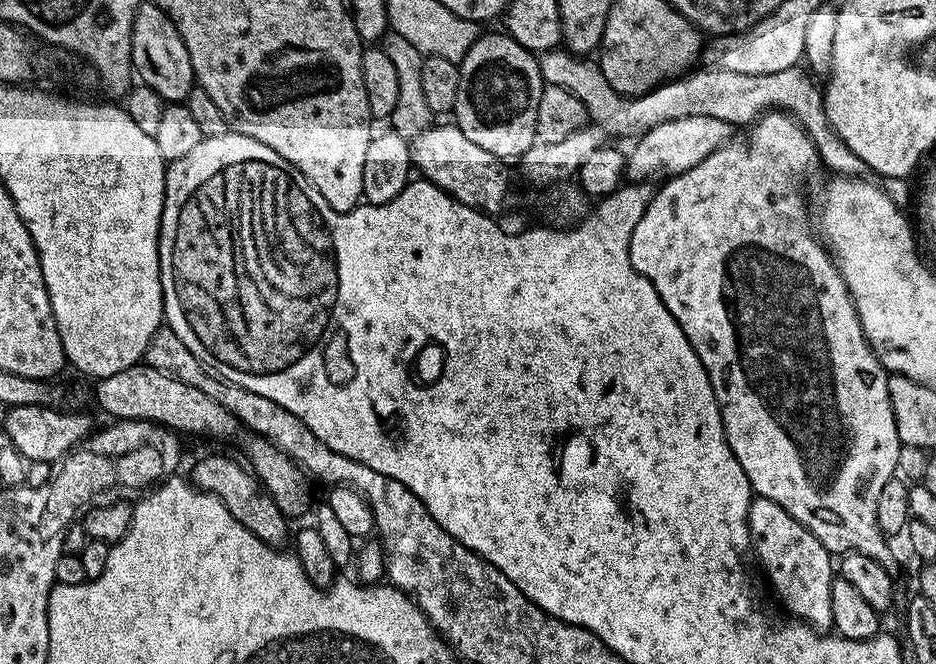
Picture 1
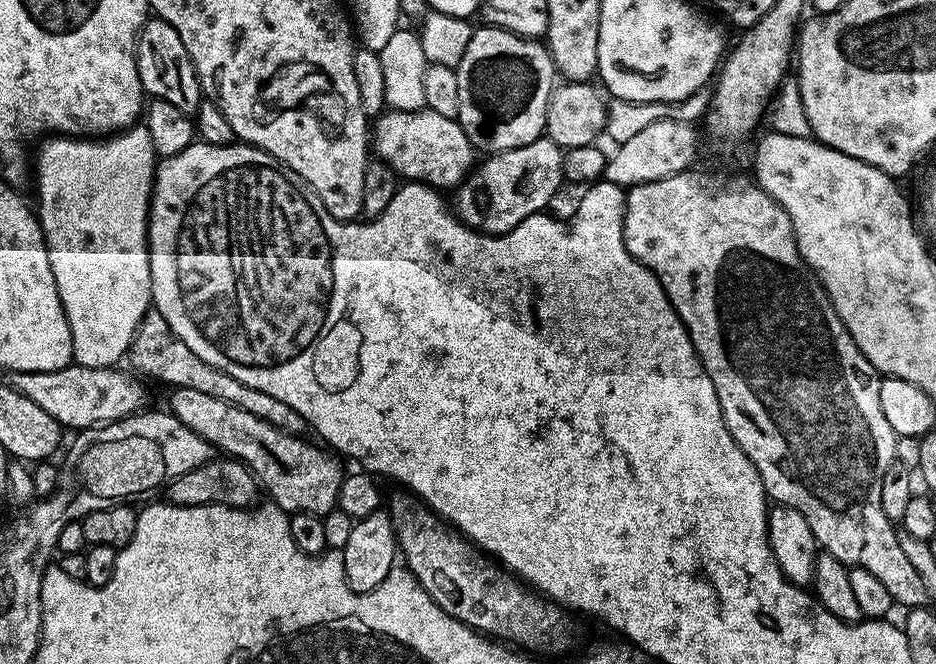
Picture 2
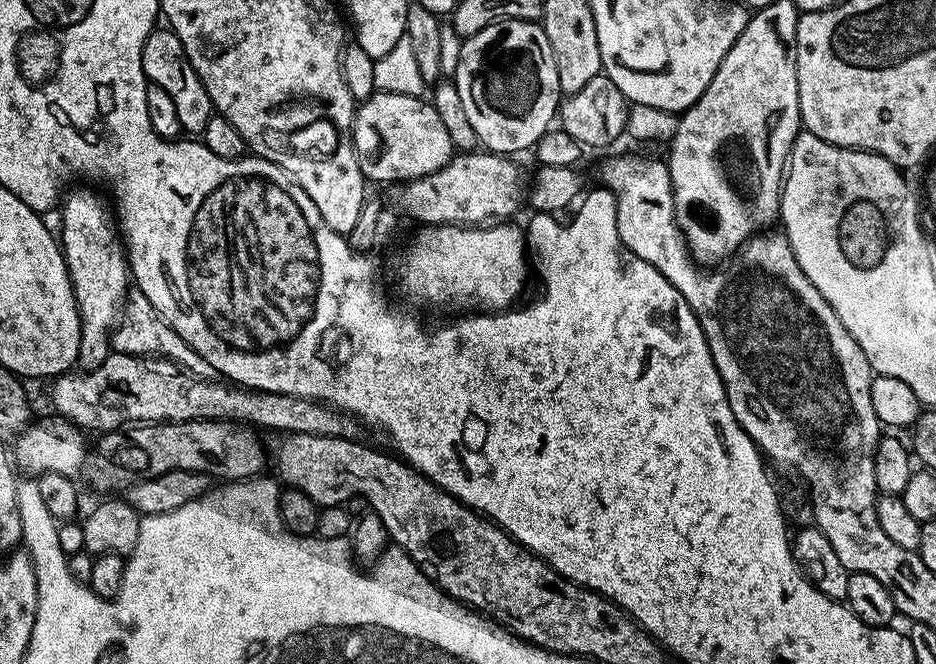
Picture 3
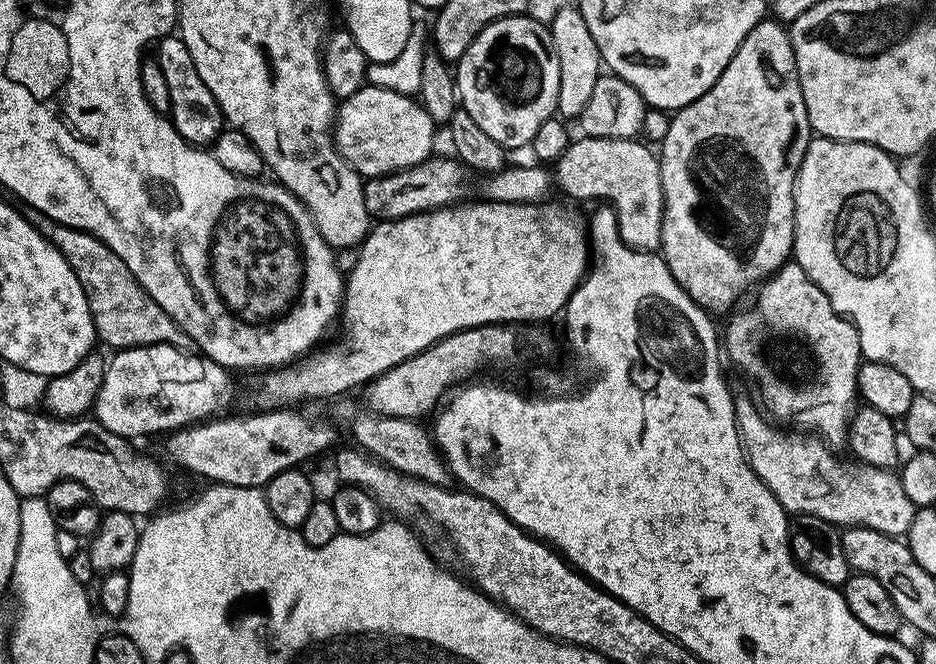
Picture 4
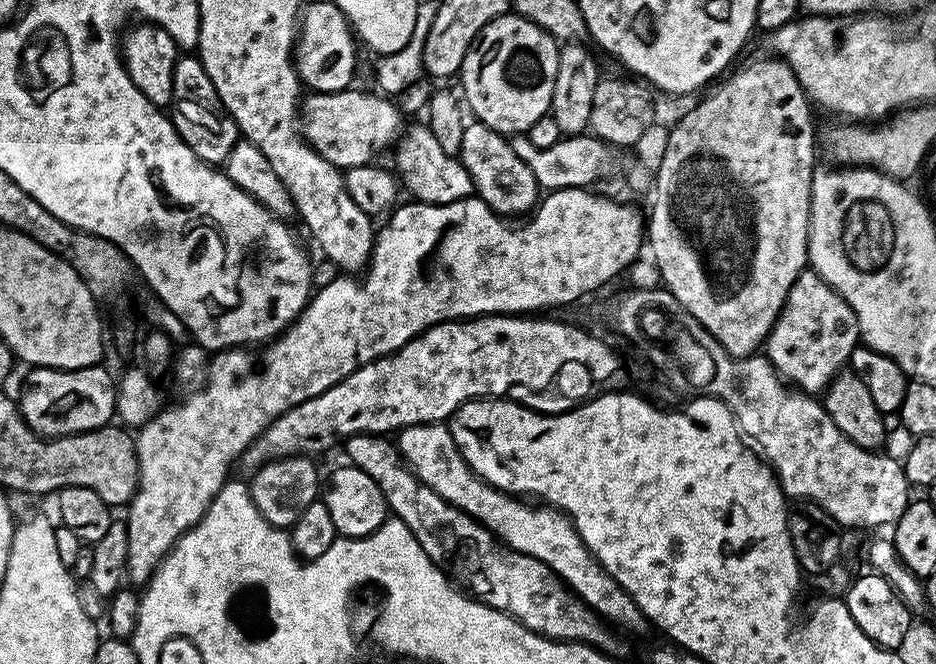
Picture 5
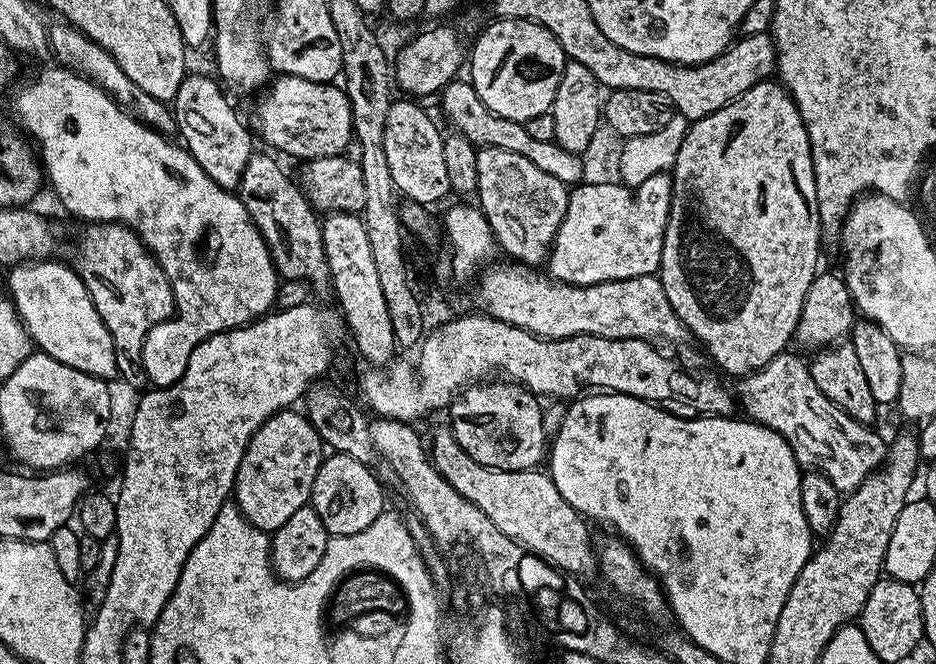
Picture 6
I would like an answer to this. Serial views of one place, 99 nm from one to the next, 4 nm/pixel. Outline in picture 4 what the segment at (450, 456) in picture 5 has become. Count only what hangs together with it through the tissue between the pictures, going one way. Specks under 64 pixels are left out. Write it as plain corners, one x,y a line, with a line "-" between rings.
348,398
341,399
337,404
340,404
336,408
337,414
344,416
346,423
352,424
352,436
357,440
355,443
369,456
389,464
404,476
413,476
441,486
449,483
448,465
445,464
440,449
436,447
431,431
427,427
423,428
420,420
383,416
371,410
356,412
355,406
348,401

